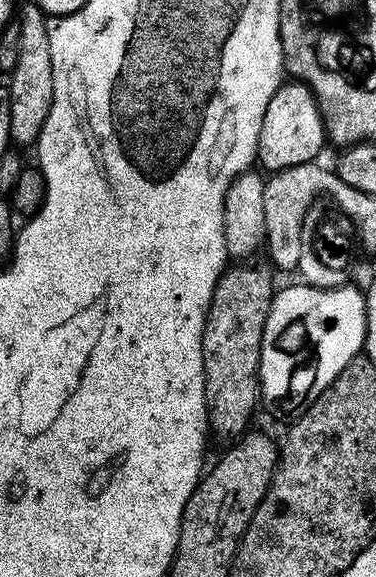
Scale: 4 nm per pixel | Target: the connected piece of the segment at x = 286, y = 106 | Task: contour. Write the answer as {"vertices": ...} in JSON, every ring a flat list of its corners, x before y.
{"vertices":[[282,82,281,88,267,105,267,113,263,113,256,162,262,163,267,169,266,172,282,171,295,165,314,162,324,147,327,147,325,122,321,120,321,111,317,108,312,91,303,83]]}

